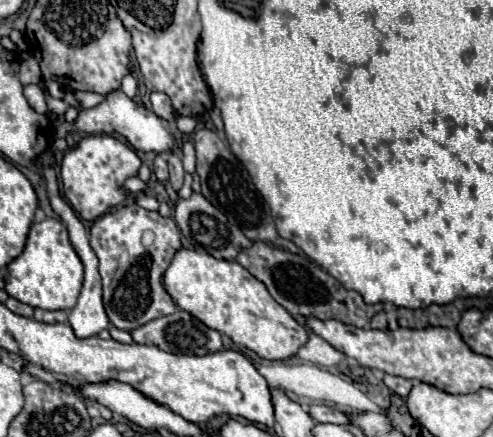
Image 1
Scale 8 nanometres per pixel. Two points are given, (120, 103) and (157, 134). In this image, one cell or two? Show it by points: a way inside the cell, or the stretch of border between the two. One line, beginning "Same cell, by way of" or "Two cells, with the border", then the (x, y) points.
Same cell, by way of (139, 120)

